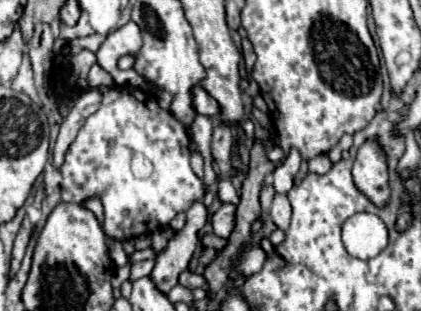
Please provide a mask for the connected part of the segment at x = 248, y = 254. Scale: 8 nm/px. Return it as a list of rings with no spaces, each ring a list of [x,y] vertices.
[[[252,245],[246,247],[246,251],[242,253],[242,259],[240,259],[240,267],[242,267],[242,273],[244,275],[252,275],[252,273],[258,273],[262,269],[266,261],[266,253],[262,249],[254,249]]]

